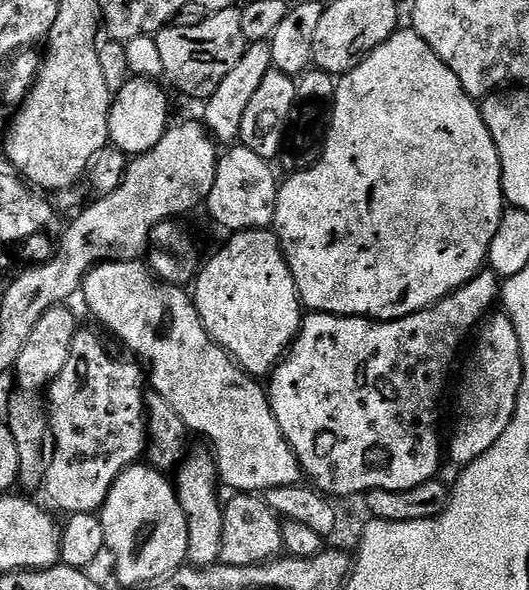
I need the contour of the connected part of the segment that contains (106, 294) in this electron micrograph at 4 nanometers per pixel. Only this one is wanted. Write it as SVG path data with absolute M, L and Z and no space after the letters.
M138 259L105 261L93 266L81 284L80 296L85 297L86 307L134 353L132 356L143 363L152 392L167 399L179 419L183 419L186 430L210 441L208 444L217 458L217 471L224 484L226 481L237 493L254 495L264 494L275 487L302 484L301 464L297 462L293 448L285 441L262 382L250 377L224 349L213 342L203 327L192 296L185 292L184 288L166 285L152 276L148 264Z

